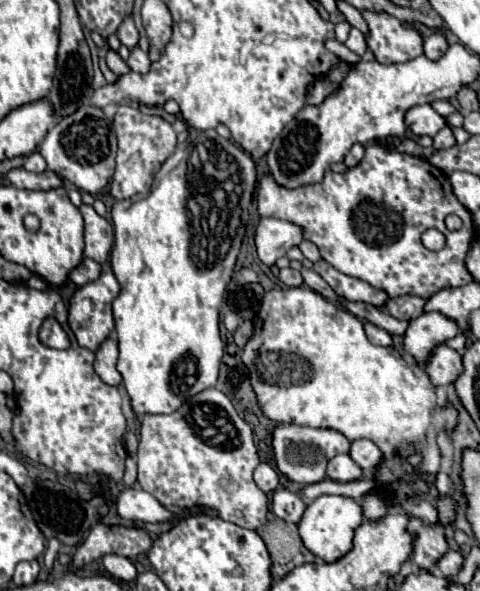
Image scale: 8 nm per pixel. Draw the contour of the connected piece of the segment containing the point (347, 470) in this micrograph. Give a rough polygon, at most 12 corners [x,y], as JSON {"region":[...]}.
{"region":[[349,454],[329,460],[327,476],[337,482],[361,478]]}

